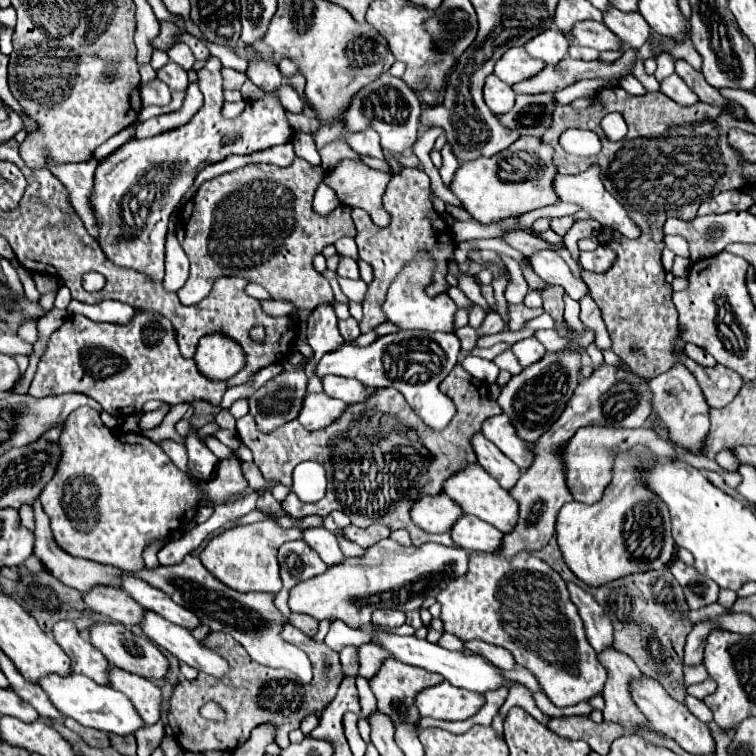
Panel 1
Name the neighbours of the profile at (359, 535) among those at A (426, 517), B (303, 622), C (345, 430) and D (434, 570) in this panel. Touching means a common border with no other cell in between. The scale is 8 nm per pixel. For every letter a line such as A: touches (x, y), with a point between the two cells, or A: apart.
A: apart
B: apart
C: touches (372, 524)
D: touches (376, 542)

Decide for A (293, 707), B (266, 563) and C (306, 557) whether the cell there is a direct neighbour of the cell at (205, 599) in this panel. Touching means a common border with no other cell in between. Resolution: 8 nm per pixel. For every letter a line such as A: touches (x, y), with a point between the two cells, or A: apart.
A: touches (273, 667)
B: touches (227, 584)
C: touches (277, 608)

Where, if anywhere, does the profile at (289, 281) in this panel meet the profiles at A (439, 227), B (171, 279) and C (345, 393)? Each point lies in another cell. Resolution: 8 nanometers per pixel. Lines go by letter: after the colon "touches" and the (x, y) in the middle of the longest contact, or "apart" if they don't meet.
A: touches (353, 223)
B: touches (187, 258)
C: apart

